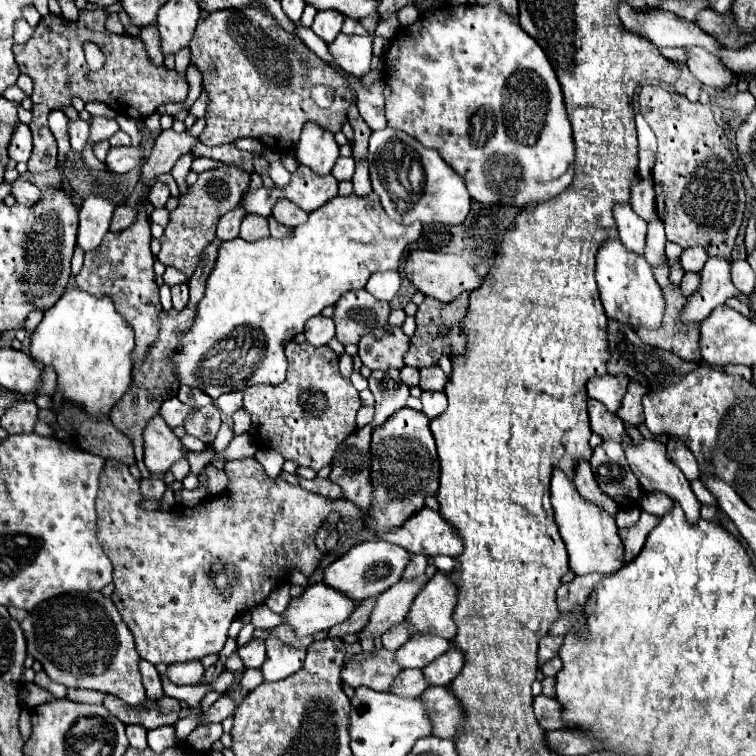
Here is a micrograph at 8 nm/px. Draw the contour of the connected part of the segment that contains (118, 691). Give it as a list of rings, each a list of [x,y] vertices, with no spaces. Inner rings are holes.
[[[88,592],[88,594],[64,594],[56,596],[52,600],[46,600],[38,604],[22,622],[20,622],[26,642],[28,642],[28,654],[42,662],[44,672],[58,684],[64,684],[66,688],[88,688],[98,690],[104,694],[112,694],[120,700],[124,700],[130,706],[138,706],[146,700],[144,686],[138,672],[140,656],[134,648],[132,632],[122,622],[120,612],[116,610],[114,602],[110,598],[104,598],[100,592]]]

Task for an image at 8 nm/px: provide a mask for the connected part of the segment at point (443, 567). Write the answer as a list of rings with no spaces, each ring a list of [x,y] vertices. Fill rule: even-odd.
[[[438,555],[428,558],[428,564],[432,564],[438,571],[450,572],[454,568],[456,561],[450,556]]]

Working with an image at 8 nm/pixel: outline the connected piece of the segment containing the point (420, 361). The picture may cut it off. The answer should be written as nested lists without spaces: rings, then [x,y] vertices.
[[[462,292],[458,298],[452,302],[444,304],[434,298],[424,298],[424,302],[418,306],[416,312],[416,332],[410,338],[410,352],[406,352],[406,366],[414,368],[424,368],[424,366],[434,366],[438,364],[438,358],[450,356],[450,354],[462,354],[466,350],[466,336],[460,330],[460,322],[466,316],[468,310],[468,294]]]

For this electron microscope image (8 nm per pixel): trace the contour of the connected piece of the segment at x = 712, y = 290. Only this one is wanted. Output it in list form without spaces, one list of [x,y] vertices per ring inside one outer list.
[[[708,258],[700,272],[700,286],[686,298],[686,304],[678,316],[680,324],[698,324],[714,308],[722,306],[728,298],[737,297],[751,308],[750,298],[740,293],[730,280],[730,260]]]

